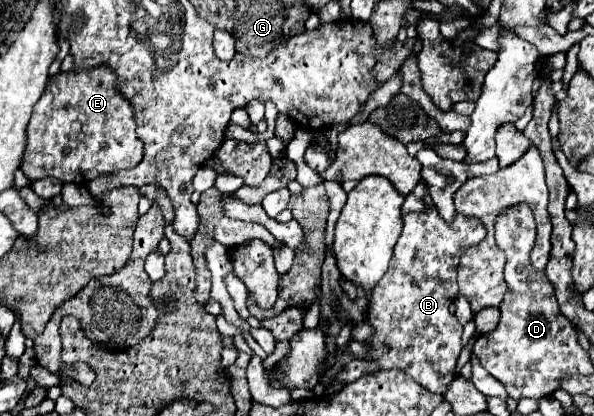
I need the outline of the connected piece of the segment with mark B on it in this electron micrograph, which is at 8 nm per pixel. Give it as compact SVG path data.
M430 210L430 214L406 214L406 218L402 220L404 230L394 246L390 268L372 290L368 320L370 326L374 326L376 334L368 340L374 346L374 354L370 354L368 360L378 360L380 370L398 368L430 392L444 394L448 382L454 380L456 358L462 350L462 324L449 311L450 304L458 296L456 266L460 258L460 248L468 244L478 244L486 236L486 228L482 226L482 222L478 222L478 218L462 218L462 214L456 214L456 220L452 224L446 224L436 210Z

